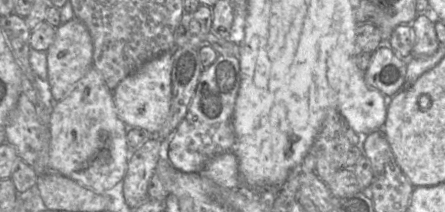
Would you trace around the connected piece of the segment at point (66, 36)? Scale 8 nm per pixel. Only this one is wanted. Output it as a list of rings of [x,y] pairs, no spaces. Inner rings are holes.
[[[74,17],[56,28],[55,39],[46,51],[47,81],[55,101],[65,98],[75,84],[93,66],[93,52],[91,35],[79,19]]]

